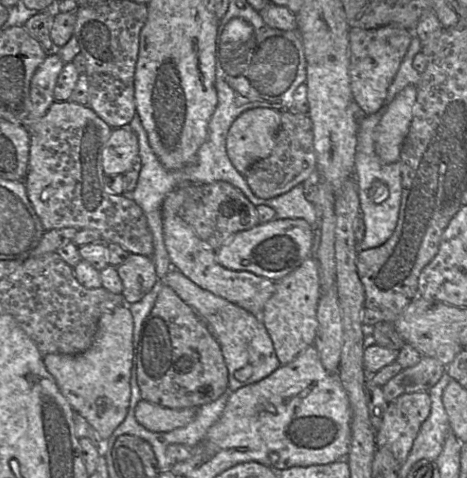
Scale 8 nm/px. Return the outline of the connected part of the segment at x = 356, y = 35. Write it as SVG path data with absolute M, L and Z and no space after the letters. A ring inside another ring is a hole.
M395 25L349 29L349 75L353 98L364 115L378 112L411 42L409 30Z

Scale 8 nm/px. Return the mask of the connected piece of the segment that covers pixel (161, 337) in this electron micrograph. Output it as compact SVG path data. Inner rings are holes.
M161 285L155 304L144 320L137 347L137 382L142 400L167 408L199 407L228 391L228 368L221 347L195 310L168 286Z

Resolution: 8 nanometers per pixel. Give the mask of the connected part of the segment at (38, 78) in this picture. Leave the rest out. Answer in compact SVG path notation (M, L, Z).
M53 50L47 54L34 72L29 89L30 101L27 122L42 117L55 101L54 87L64 64L57 51Z

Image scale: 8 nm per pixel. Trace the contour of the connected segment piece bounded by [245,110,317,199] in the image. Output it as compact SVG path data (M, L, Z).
M289 110L280 112L280 126L275 135L271 154L267 158L255 162L245 174L245 179L252 192L263 199L271 199L287 193L317 171L313 125L310 117L294 114Z

